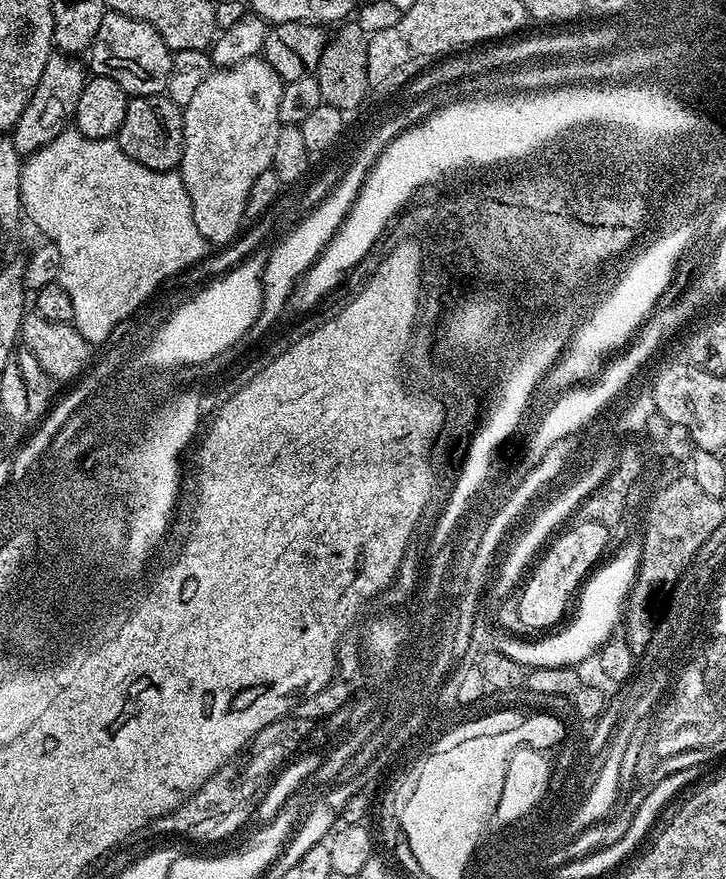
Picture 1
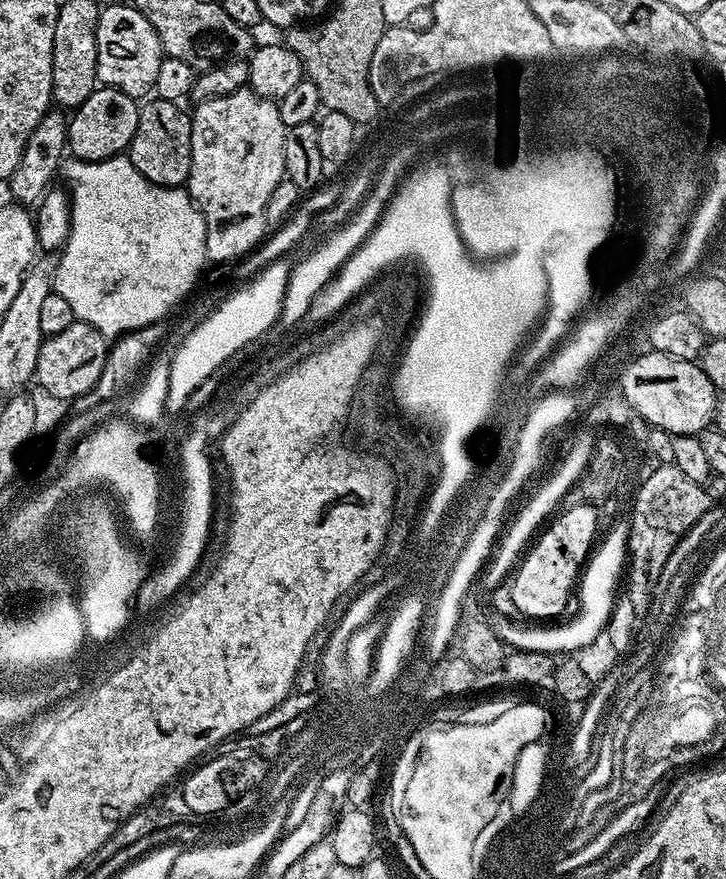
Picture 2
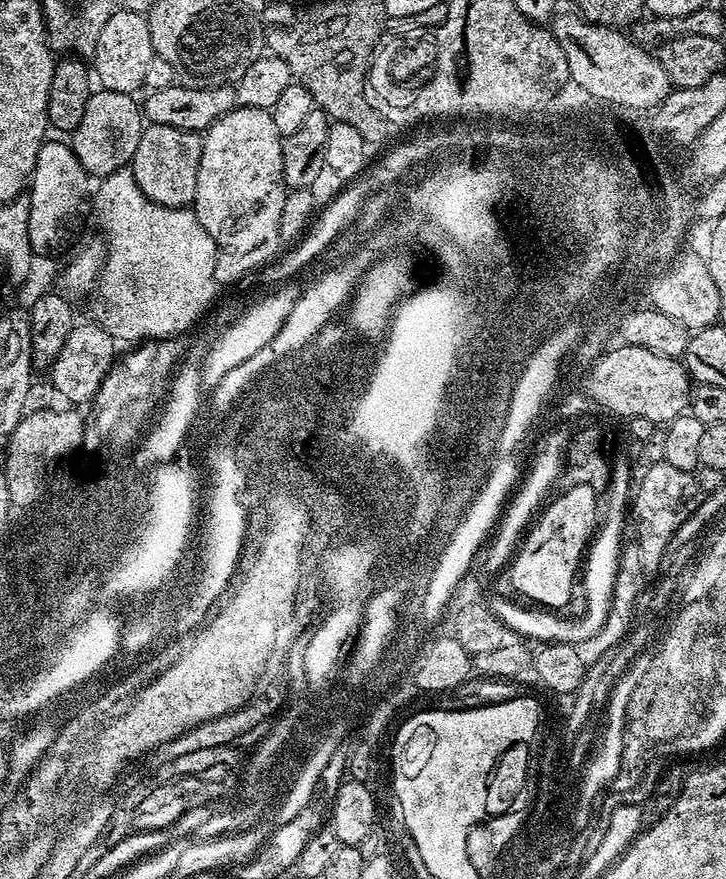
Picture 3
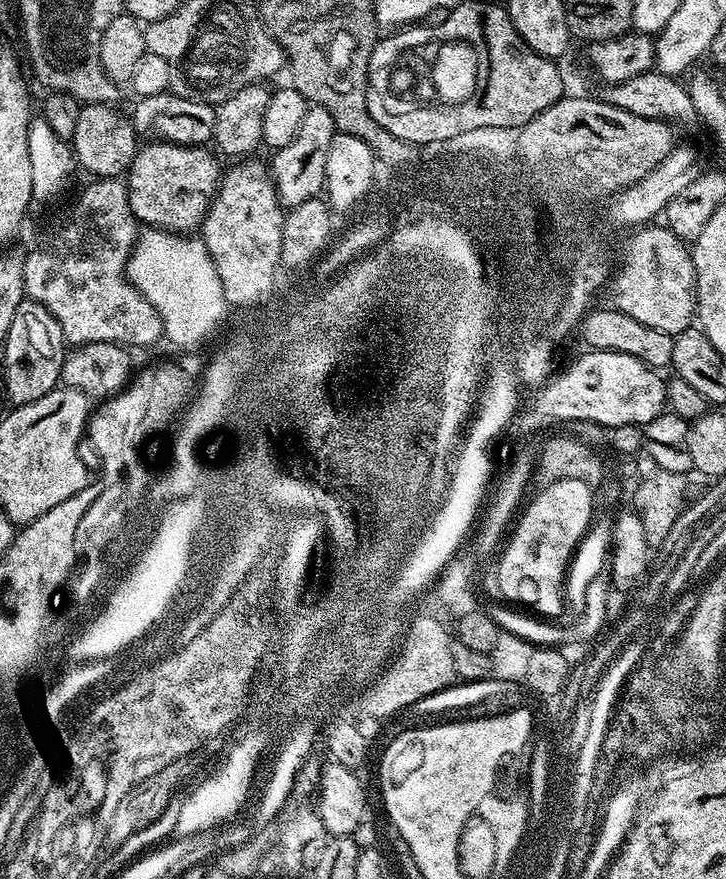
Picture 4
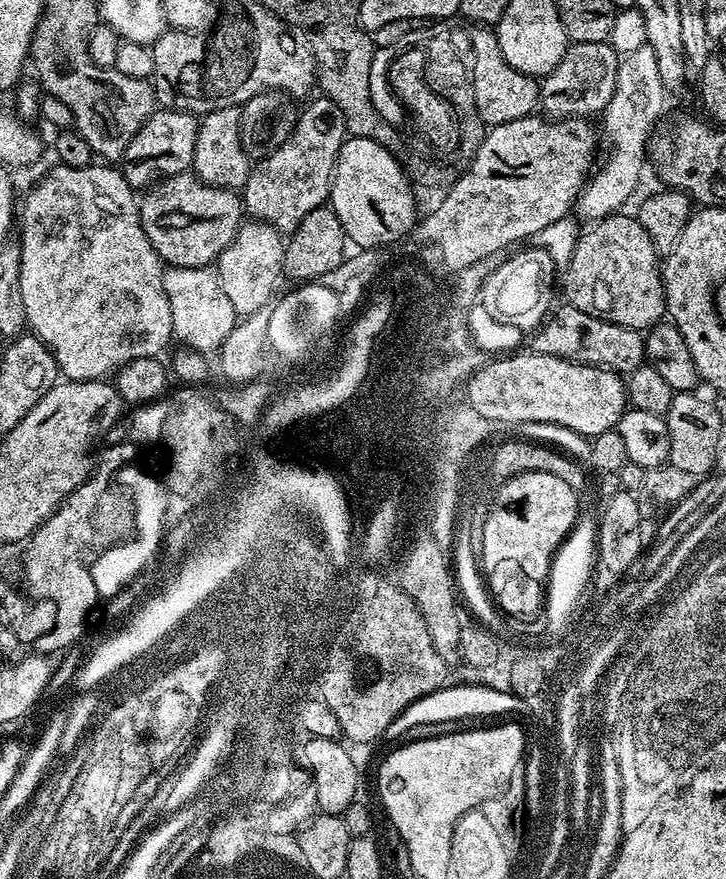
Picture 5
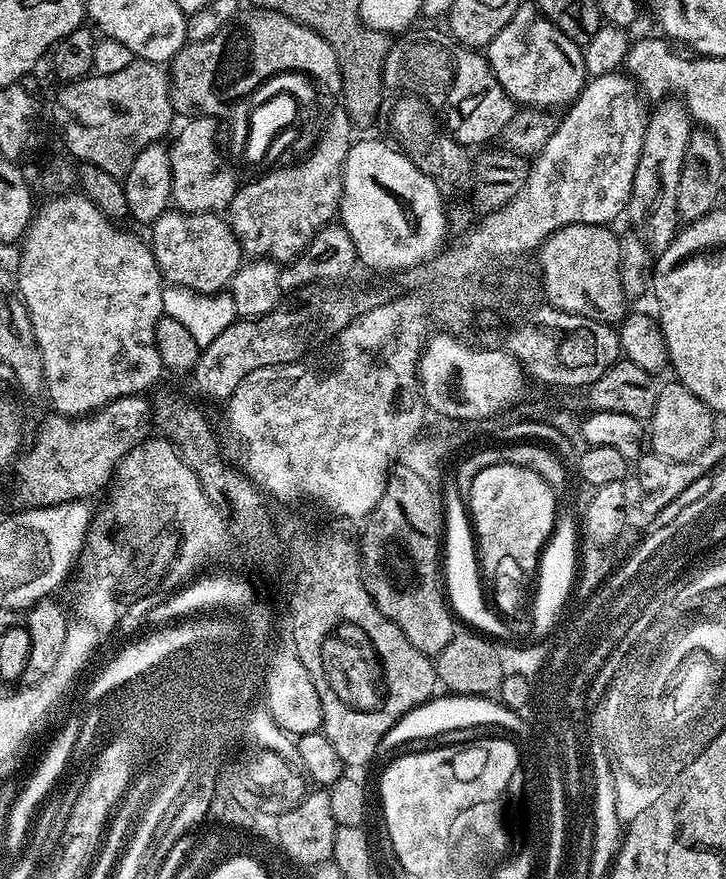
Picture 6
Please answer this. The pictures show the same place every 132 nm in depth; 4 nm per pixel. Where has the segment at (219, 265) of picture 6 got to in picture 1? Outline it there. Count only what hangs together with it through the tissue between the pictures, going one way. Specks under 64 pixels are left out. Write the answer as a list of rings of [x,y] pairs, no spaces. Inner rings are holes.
[[[168,95],[134,96],[129,99],[118,133],[118,143],[127,156],[159,172],[179,169],[184,153],[184,114]]]

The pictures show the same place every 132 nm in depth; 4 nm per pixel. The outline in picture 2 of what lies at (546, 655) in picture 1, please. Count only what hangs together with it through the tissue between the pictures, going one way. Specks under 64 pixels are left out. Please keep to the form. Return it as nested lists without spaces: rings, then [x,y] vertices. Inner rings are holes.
[[[621,522],[616,524],[599,541],[598,547],[591,553],[588,563],[592,566],[592,572],[588,573],[588,580],[579,577],[578,580],[578,610],[571,617],[572,628],[566,628],[562,622],[556,626],[560,632],[547,632],[544,626],[537,628],[523,628],[520,624],[515,624],[512,620],[493,619],[492,628],[499,632],[499,637],[503,645],[512,650],[538,650],[539,652],[551,652],[553,654],[575,654],[580,648],[586,647],[588,643],[594,642],[600,632],[605,631],[608,618],[612,611],[608,608],[608,592],[618,592],[618,588],[613,586],[612,580],[621,583],[622,573],[626,568],[626,557],[628,554],[628,525]],[[588,584],[592,584],[592,604],[588,604]]]

